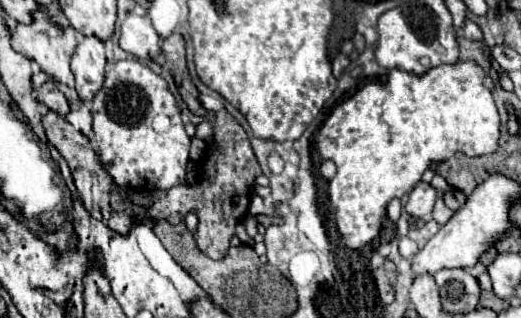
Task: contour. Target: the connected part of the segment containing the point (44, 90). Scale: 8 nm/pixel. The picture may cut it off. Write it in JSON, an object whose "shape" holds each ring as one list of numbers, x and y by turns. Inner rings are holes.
{"shape":[[44,83,44,85,38,89,38,101,44,103,48,109,52,109,52,111,58,113,58,115,66,115,66,113,70,111,66,97,64,97,64,95,56,89,56,85,52,85,52,83]]}

